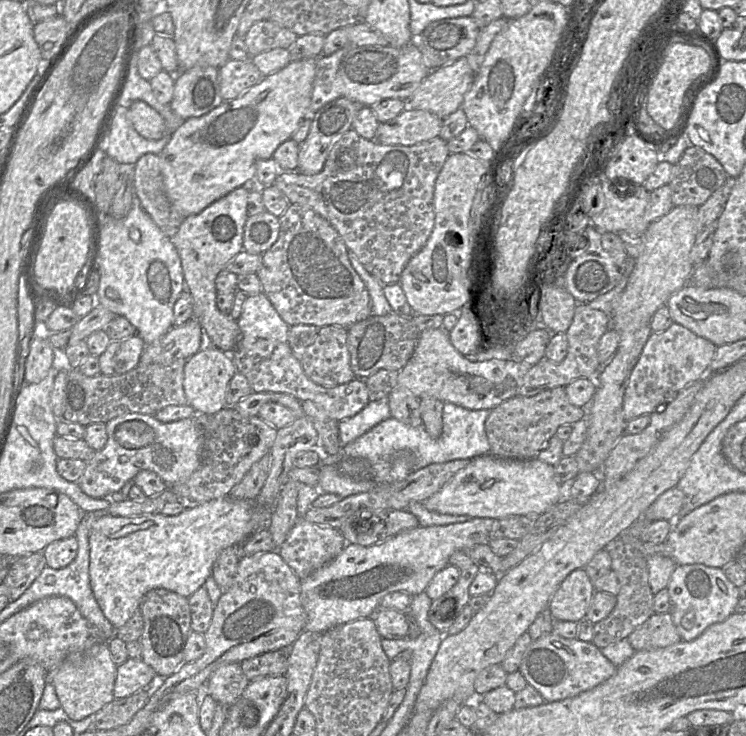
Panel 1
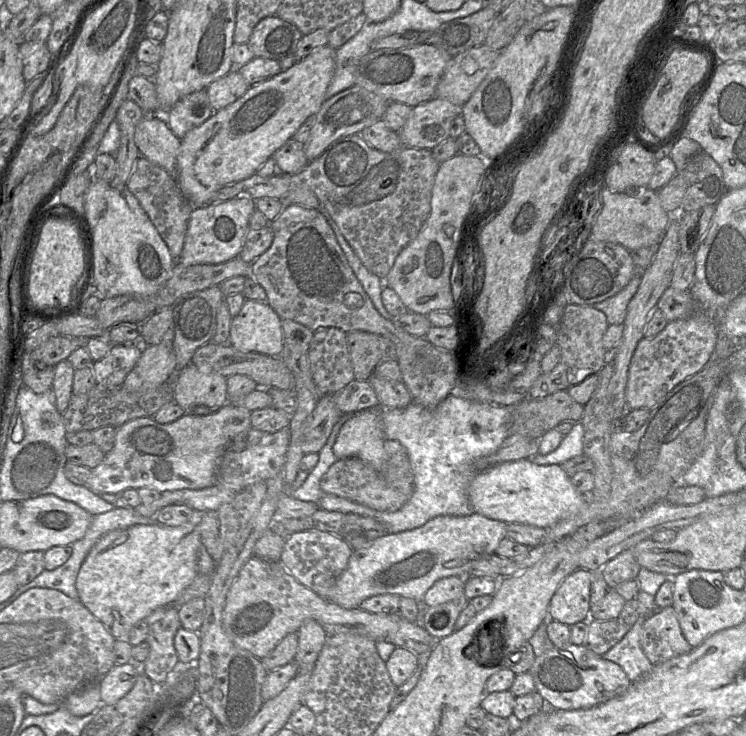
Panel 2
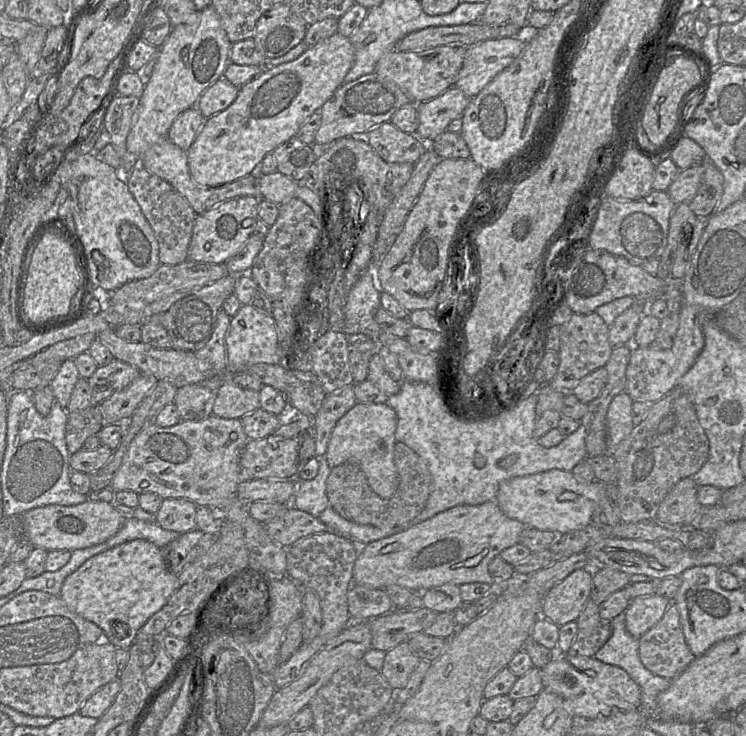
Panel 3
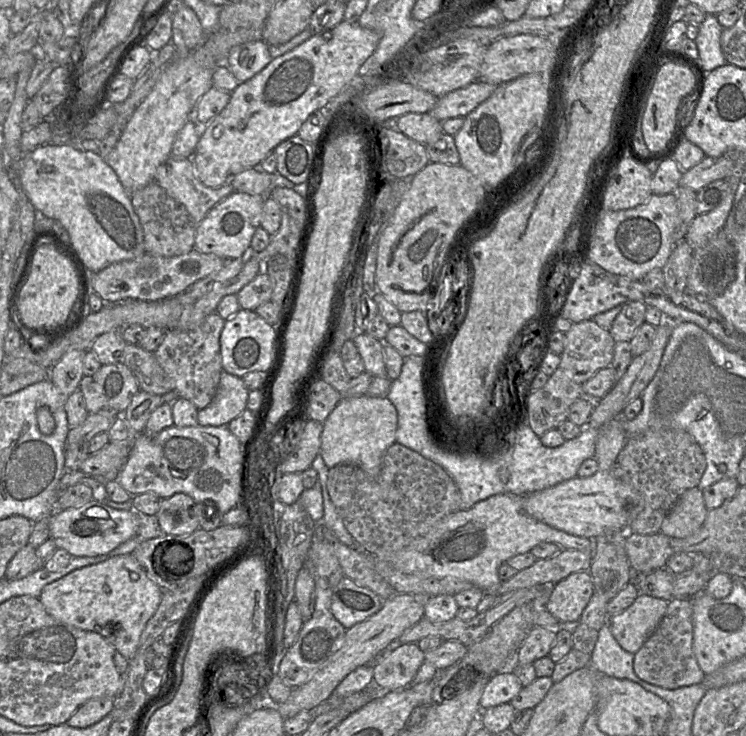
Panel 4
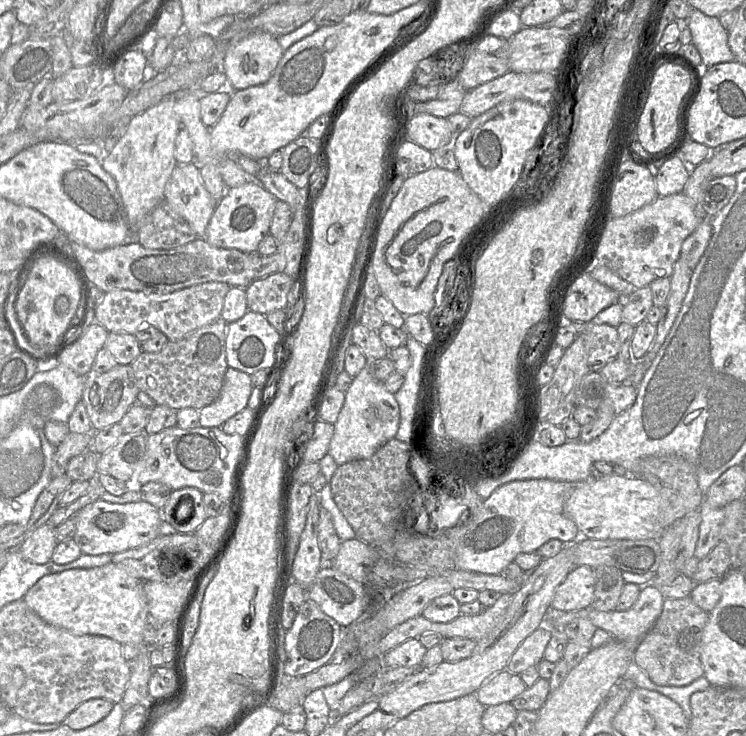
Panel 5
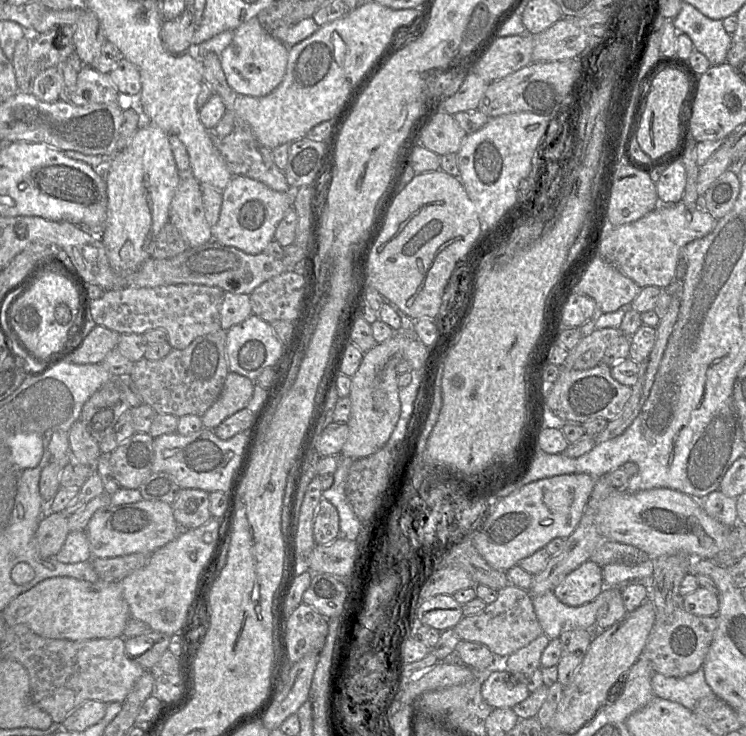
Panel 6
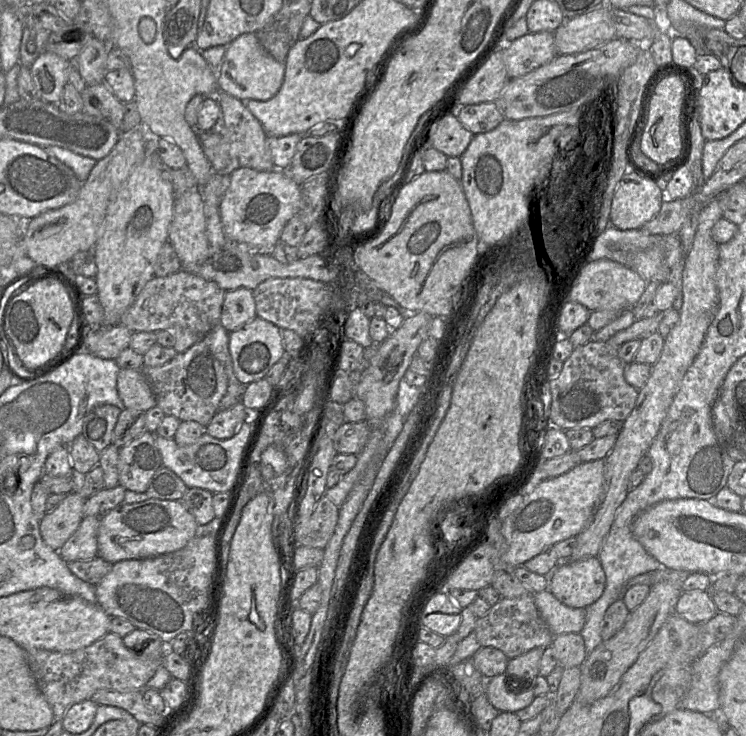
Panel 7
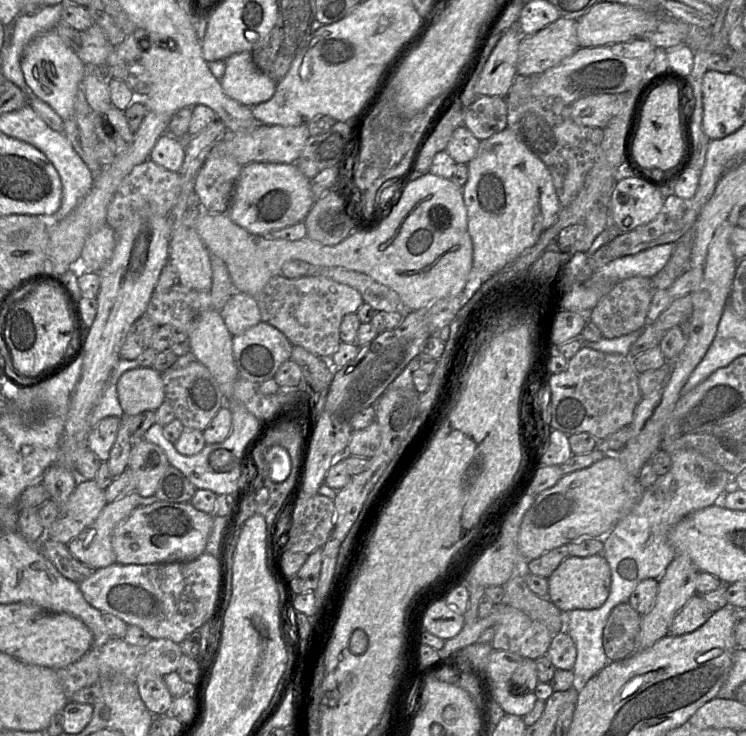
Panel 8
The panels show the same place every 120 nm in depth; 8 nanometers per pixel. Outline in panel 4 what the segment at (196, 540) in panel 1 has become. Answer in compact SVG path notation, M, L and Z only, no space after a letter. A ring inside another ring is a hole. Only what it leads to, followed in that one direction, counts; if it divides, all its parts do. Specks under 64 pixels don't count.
M122 554L71 571L47 584L38 599L56 620L100 634L117 652L131 660L137 651L141 633L156 612L161 598L161 587L148 577L132 554Z

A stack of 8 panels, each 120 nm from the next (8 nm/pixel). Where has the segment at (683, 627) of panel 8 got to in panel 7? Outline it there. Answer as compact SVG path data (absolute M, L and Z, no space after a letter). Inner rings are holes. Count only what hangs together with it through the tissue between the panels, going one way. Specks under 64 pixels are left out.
M710 591L683 592L676 605L676 613L691 624L701 624L717 613Z

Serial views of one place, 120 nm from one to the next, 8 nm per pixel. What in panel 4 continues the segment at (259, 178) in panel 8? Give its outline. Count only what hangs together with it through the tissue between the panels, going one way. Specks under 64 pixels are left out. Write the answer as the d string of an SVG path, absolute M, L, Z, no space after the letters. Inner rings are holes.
M233 191L214 207L196 226L194 248L223 259L247 257L255 229L260 226L262 206L266 196Z

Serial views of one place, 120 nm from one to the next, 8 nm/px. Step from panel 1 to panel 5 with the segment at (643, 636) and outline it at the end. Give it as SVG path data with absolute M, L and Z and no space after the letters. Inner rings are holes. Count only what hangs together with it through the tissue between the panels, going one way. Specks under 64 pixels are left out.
M690 596L665 599L660 616L636 645L635 663L659 686L682 687L691 684L704 675L700 649L707 621L708 613L699 608Z

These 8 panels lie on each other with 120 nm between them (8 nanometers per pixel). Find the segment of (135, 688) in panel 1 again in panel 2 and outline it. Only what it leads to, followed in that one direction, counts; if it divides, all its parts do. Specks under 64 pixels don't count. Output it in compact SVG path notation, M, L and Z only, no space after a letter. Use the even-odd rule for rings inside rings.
M133 662L125 665L114 665L99 681L102 705L114 705L134 686L140 666Z

